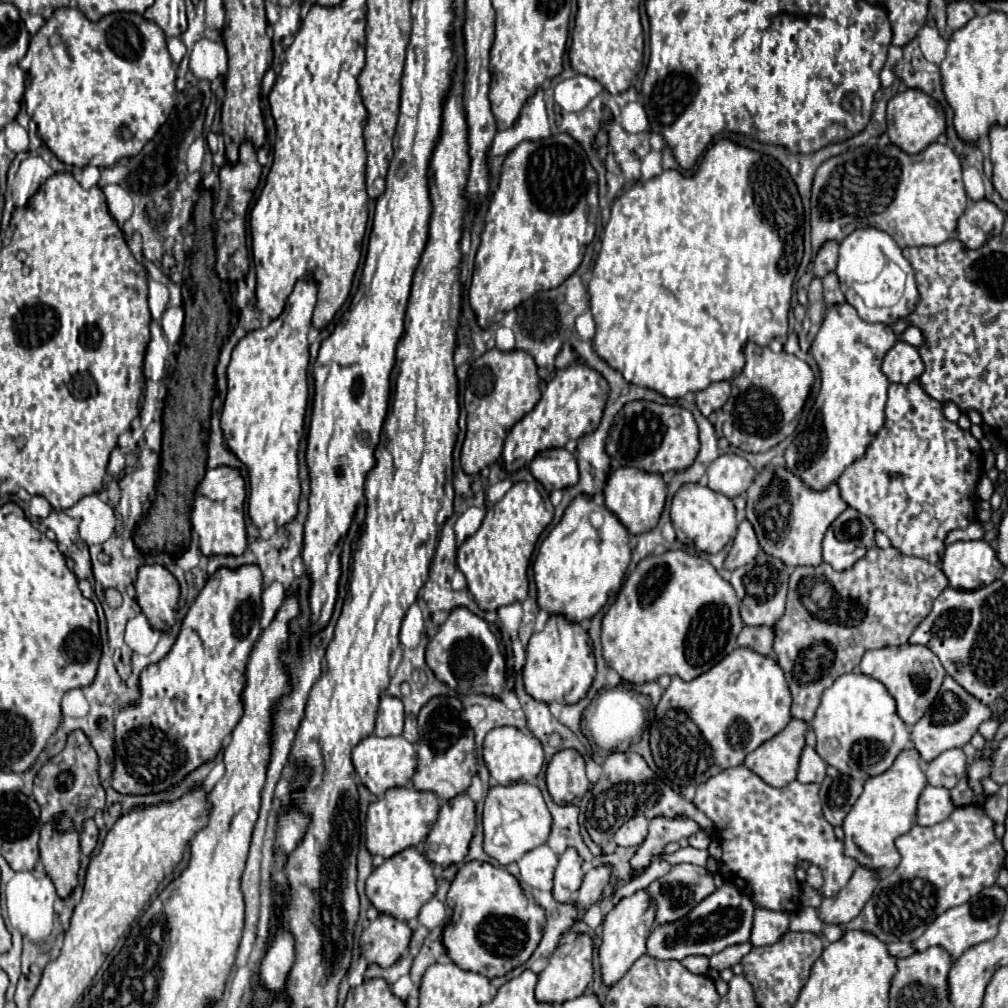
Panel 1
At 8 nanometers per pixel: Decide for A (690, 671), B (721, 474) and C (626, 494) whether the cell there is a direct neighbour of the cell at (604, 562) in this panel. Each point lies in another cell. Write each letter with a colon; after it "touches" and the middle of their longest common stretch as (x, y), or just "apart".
A: touches (622, 583)
B: apart
C: touches (619, 520)

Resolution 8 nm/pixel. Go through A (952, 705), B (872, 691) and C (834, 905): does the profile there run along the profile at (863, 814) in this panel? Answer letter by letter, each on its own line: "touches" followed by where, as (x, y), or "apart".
A: touches (918, 753)
B: touches (890, 766)
C: touches (869, 867)

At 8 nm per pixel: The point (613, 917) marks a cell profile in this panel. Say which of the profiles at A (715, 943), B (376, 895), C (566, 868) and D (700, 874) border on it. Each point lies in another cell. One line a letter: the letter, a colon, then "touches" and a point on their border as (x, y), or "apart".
A: touches (647, 939)
B: apart
C: apart
D: touches (655, 904)

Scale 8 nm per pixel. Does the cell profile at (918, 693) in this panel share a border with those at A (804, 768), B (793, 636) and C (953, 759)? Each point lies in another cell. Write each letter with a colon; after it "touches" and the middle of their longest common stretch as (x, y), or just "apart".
A: apart
B: touches (879, 647)
C: apart

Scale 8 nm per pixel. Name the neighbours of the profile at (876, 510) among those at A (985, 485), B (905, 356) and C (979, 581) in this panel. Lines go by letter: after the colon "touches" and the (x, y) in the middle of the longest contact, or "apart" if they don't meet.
A: touches (976, 486)
B: touches (903, 383)
C: touches (943, 555)

